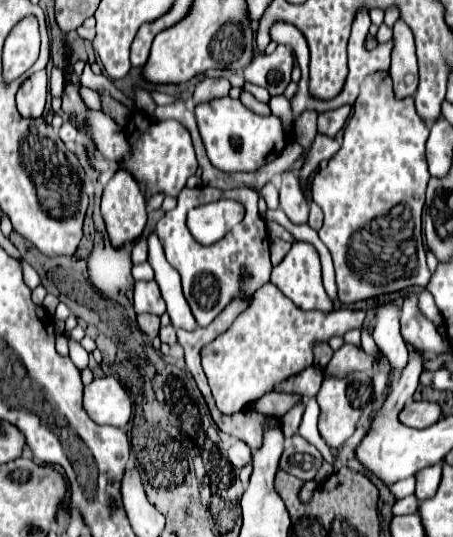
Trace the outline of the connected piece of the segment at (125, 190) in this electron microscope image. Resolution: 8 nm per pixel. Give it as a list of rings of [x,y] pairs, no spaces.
[[[117,169],[105,187],[101,213],[113,245],[135,241],[147,223],[145,197],[127,169]]]

